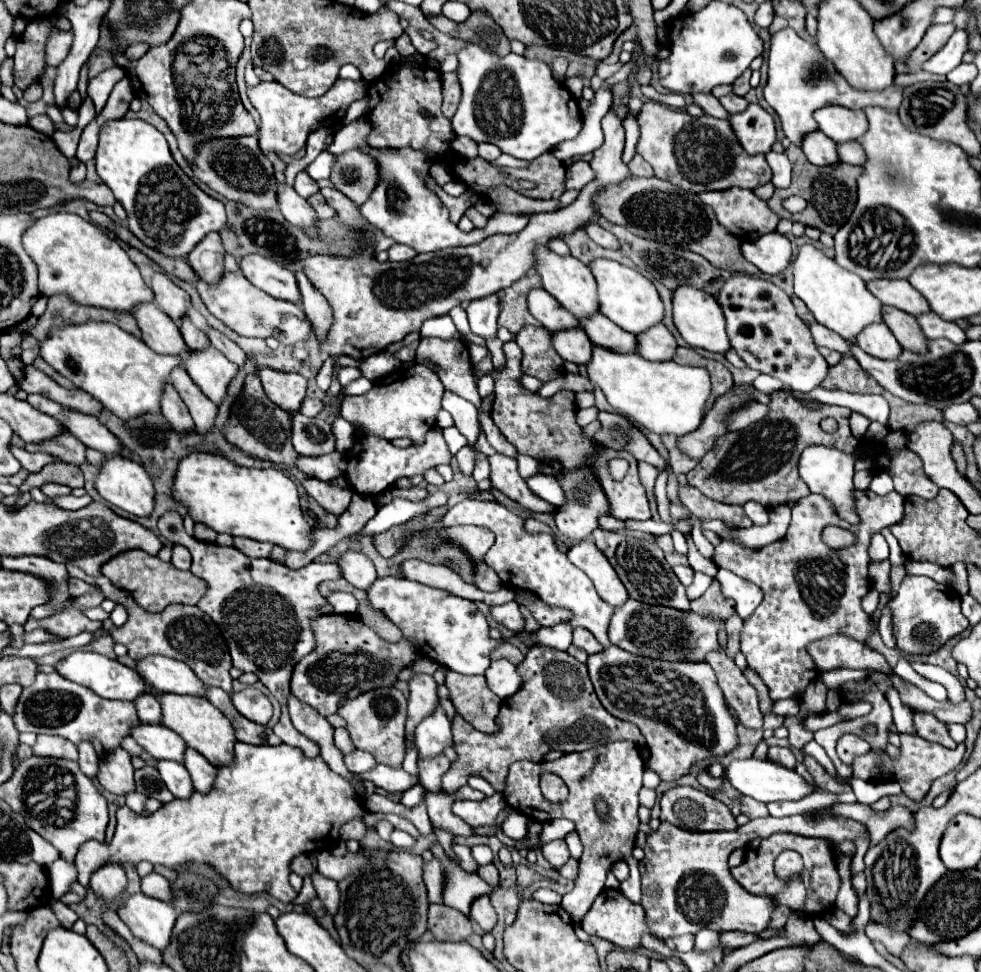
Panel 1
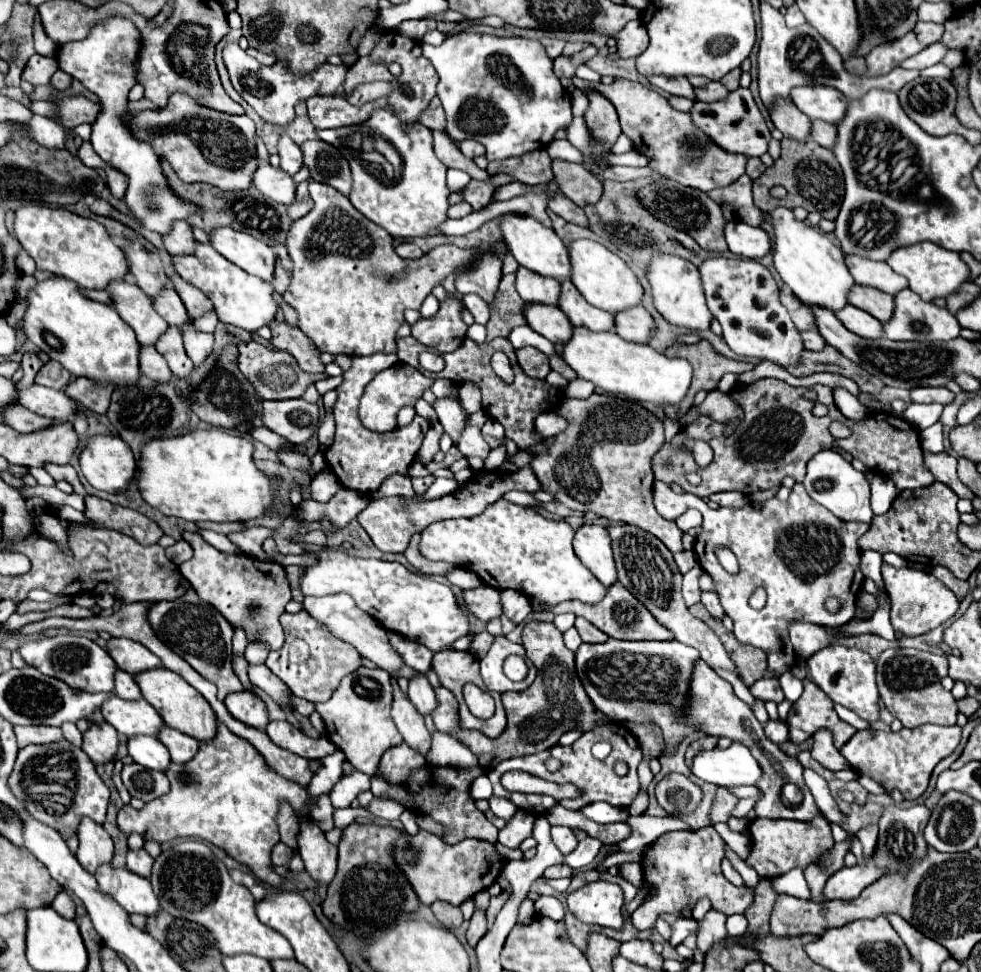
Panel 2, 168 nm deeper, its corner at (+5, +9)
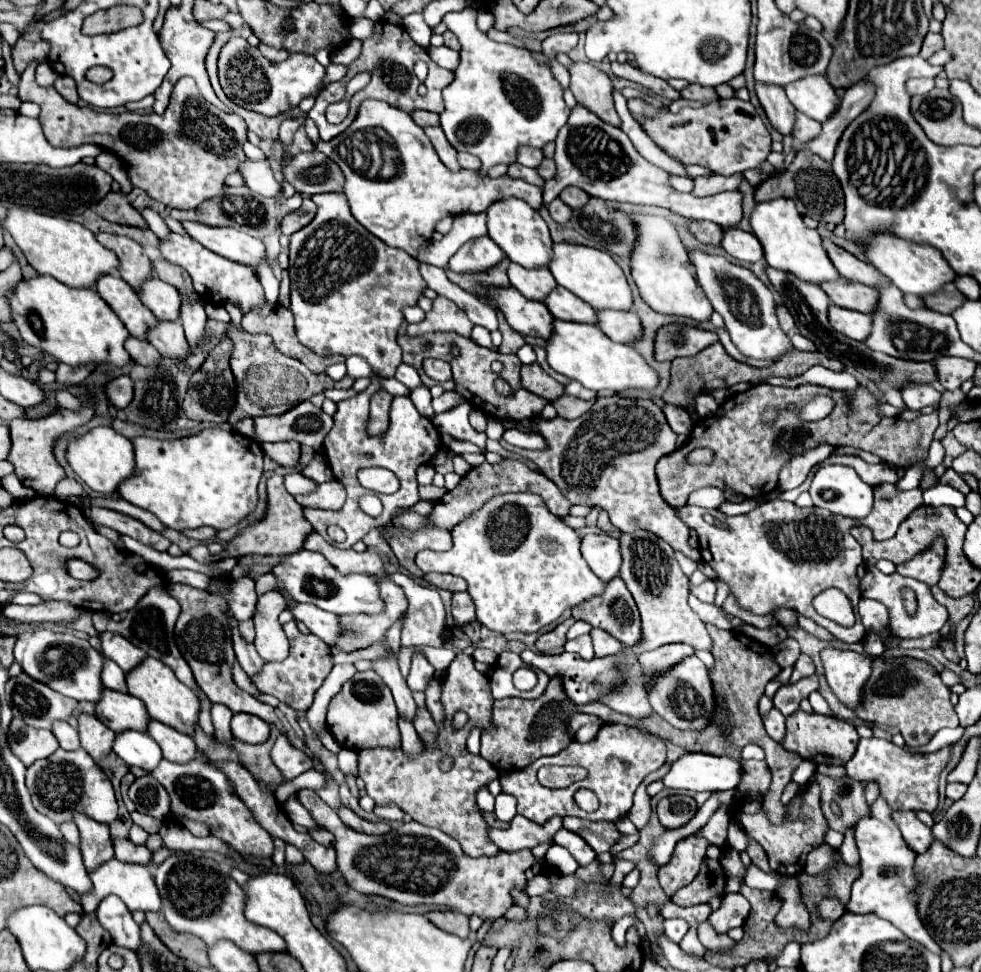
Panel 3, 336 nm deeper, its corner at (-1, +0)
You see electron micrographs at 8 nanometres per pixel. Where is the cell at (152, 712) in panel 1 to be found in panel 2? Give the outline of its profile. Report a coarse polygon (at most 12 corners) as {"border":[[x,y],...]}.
{"border":[[115,671],[115,695],[121,699],[141,699],[133,677]]}

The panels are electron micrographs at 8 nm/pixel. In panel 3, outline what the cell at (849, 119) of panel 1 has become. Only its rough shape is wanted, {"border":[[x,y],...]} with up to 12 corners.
{"border":[[825,76],[801,78],[785,92],[799,112],[829,120],[841,98]]}

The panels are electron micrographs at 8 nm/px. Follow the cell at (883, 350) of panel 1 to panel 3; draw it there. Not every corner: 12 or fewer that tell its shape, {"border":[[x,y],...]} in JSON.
{"border":[[829,308],[833,328],[867,340],[873,318],[855,310]]}

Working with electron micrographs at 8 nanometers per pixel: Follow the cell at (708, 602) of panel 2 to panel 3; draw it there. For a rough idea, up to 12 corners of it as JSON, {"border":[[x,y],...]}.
{"border":[[715,582],[691,586],[691,592],[707,604],[715,602]]}

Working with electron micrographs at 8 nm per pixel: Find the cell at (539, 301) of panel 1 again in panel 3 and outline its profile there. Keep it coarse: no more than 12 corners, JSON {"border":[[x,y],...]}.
{"border":[[509,266],[509,280],[525,298],[543,302],[557,286],[547,268]]}

